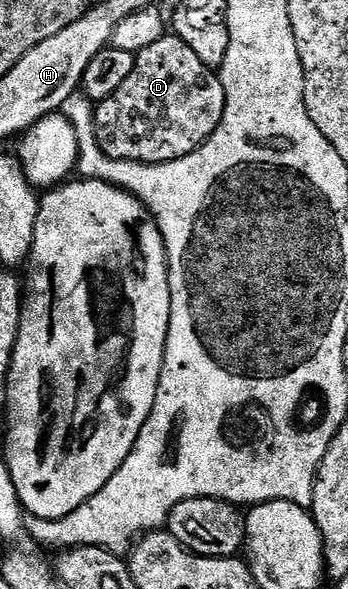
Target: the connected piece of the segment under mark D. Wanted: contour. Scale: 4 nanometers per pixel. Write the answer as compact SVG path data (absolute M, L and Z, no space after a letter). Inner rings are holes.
M168 33L156 45L139 51L134 57L134 68L128 73L124 85L112 93L94 109L94 133L96 141L109 159L133 163L171 163L177 159L193 156L210 134L218 128L224 117L224 85L221 78L184 45L177 35Z

